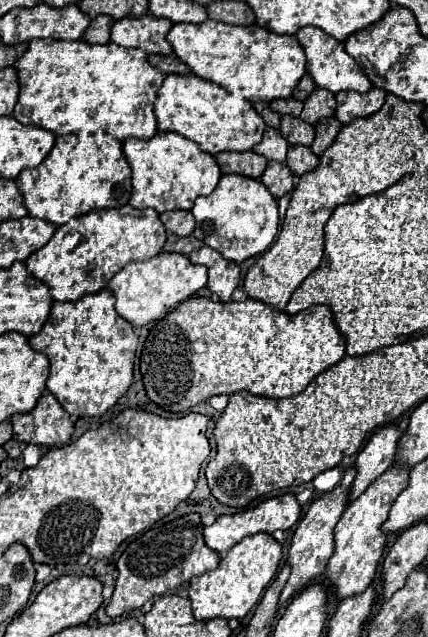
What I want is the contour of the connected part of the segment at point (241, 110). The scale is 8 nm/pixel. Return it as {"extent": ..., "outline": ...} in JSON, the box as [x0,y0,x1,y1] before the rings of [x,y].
{"extent":[154,75,264,155],"outline":[[[166,75],[158,89],[154,115],[158,131],[178,133],[200,145],[202,151],[216,155],[222,151],[250,151],[264,133],[264,121],[254,111],[252,103],[242,97],[226,93],[216,83],[204,81],[194,75]]]}

